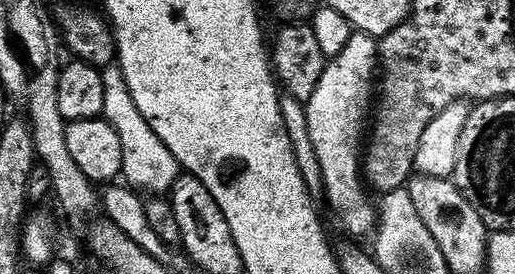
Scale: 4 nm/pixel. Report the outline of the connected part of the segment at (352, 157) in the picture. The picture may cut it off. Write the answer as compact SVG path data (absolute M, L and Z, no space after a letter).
M352 30L339 55L326 60L319 84L305 102L309 138L313 141L313 149L317 149L317 162L321 165L322 194L327 195L332 213L339 218L340 225L351 237L370 236L377 226L377 207L374 202L367 200L367 195L363 192L365 183L361 178L361 144L365 139L363 118L367 115L367 106L370 103L372 106L373 84L376 79L376 36Z

